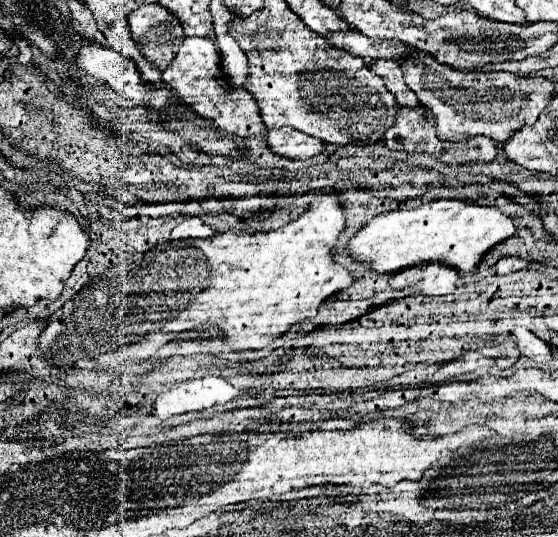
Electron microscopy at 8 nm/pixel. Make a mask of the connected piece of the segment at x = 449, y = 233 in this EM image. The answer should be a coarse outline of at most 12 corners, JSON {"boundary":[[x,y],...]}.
{"boundary":[[431,200],[375,216],[347,254],[379,274],[471,272],[515,232],[497,206]]}

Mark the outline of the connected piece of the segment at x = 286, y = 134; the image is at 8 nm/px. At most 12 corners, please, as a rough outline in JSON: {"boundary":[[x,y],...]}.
{"boundary":[[293,128],[267,132],[269,148],[289,160],[325,152],[325,144]]}

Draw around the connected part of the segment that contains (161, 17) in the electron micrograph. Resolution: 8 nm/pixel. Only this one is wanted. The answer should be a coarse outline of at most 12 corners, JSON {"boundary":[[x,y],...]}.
{"boundary":[[159,4],[129,14],[141,54],[165,70],[183,42],[179,20]]}

